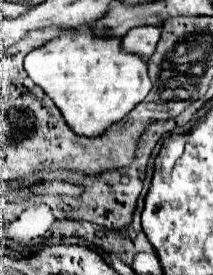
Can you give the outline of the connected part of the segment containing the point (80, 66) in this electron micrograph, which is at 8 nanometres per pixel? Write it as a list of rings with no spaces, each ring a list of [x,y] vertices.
[[[64,28],[56,38],[46,42],[44,46],[32,50],[24,58],[24,68],[28,76],[54,100],[60,108],[66,124],[80,136],[98,136],[110,124],[122,120],[138,102],[146,98],[152,88],[148,78],[148,64],[142,56],[130,54],[122,50],[122,38],[98,38],[94,30],[86,28]]]

